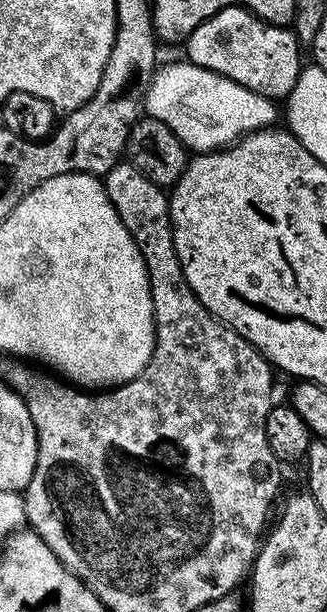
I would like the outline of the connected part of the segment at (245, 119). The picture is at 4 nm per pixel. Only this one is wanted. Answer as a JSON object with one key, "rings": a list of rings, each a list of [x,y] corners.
{"rings":[[[188,60],[166,66],[164,63],[158,69],[145,89],[143,110],[148,117],[163,120],[189,152],[223,150],[245,134],[272,127],[279,118],[274,99],[251,92],[251,88],[243,88],[243,84],[235,84],[235,80],[227,80],[227,76],[199,68]]]}

